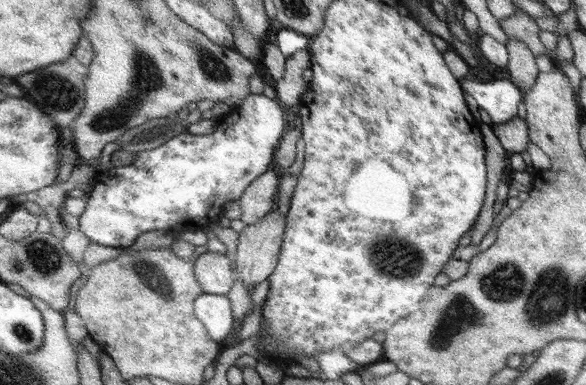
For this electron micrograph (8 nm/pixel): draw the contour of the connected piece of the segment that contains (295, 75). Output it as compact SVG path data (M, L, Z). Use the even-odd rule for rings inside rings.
M301 49L284 60L282 74L272 83L275 99L286 104L287 108L295 106L307 89L307 83L301 77L305 68L310 68L310 60L308 52Z

